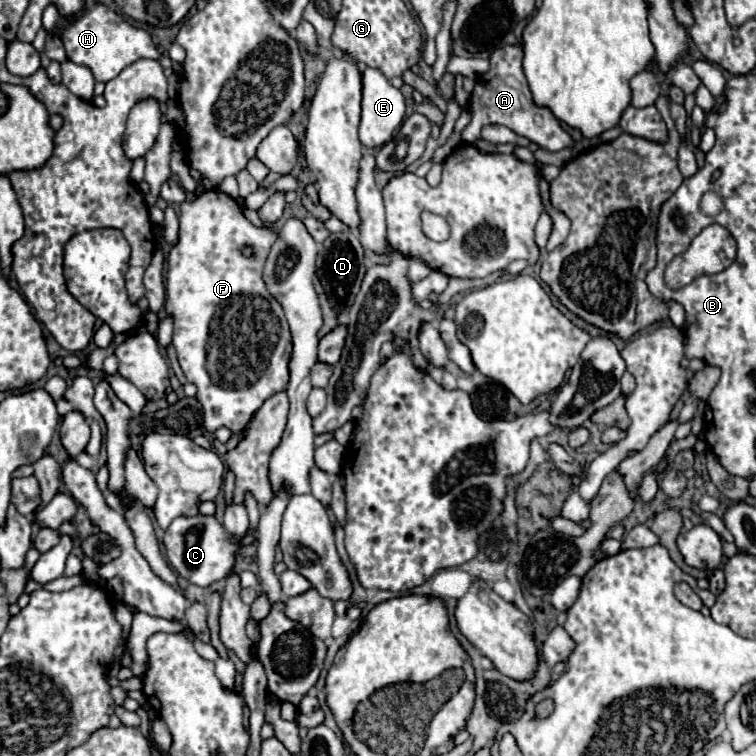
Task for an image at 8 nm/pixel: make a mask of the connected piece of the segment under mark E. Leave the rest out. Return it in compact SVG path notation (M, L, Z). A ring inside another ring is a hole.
M376 68L362 70L362 120L360 120L360 142L368 148L378 148L390 142L406 112L406 100L398 88L390 84L390 80Z

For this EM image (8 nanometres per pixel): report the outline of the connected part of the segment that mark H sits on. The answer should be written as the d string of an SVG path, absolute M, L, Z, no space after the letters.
M96 4L92 10L84 12L80 18L74 18L68 24L66 32L62 34L62 42L66 48L68 60L88 66L94 78L100 82L112 80L114 76L120 74L122 68L130 66L132 62L140 58L160 58L148 30L132 26L120 14L116 14L112 8L104 4Z

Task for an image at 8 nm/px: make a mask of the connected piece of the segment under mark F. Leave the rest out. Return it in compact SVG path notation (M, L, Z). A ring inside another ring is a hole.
M206 190L202 192L194 202L182 202L180 206L180 230L178 230L178 242L170 248L168 254L168 278L166 278L166 312L174 316L174 336L172 336L172 344L176 346L178 352L178 362L188 378L188 382L196 384L198 394L196 398L202 402L204 408L204 426L208 432L214 432L222 426L226 426L232 432L242 432L244 426L250 422L252 414L262 406L262 402L266 398L270 398L272 394L280 392L286 388L286 380L290 378L288 372L288 360L290 360L290 328L286 324L286 316L282 312L282 306L278 304L278 300L274 300L274 296L270 296L270 292L266 292L264 280L262 280L262 268L264 262L268 258L268 252L276 240L276 232L270 226L254 226L252 222L246 220L246 216L242 214L242 208L238 206L238 202L234 198L230 198L228 194L220 192L220 190ZM250 246L252 254L244 256L242 248Z

